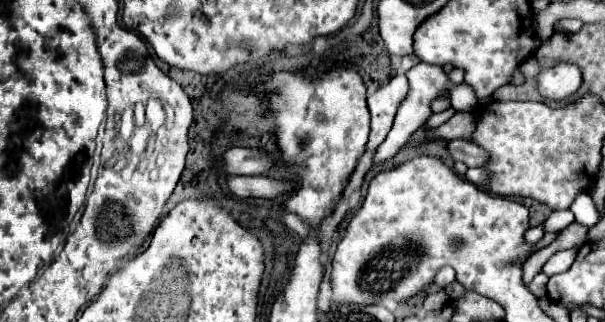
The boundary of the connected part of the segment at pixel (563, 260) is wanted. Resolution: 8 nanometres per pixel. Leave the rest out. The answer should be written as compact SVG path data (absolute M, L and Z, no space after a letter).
M574 249L558 251L558 253L554 253L554 255L546 261L546 265L544 265L542 271L544 271L548 277L552 277L552 275L556 275L556 273L566 271L574 259L576 259L576 251L574 251Z

